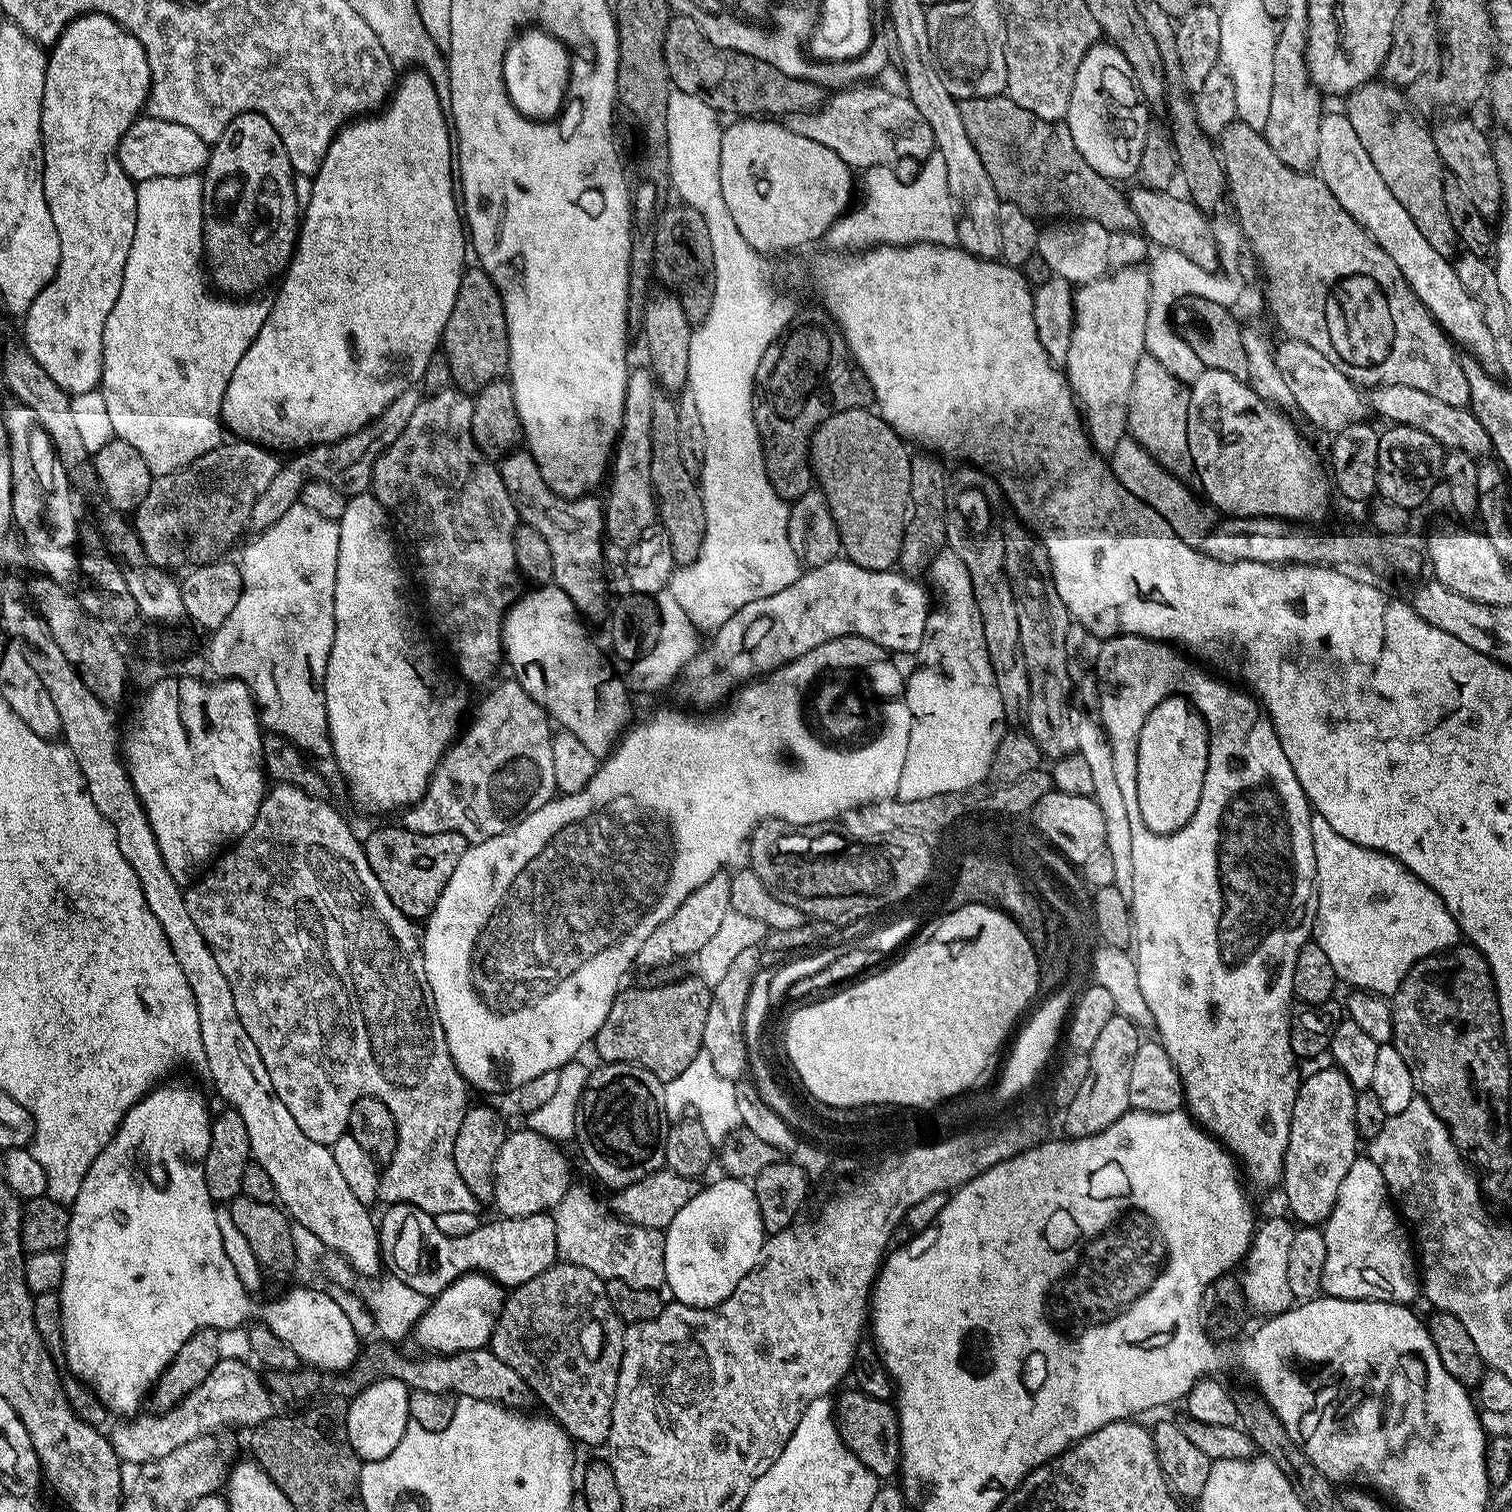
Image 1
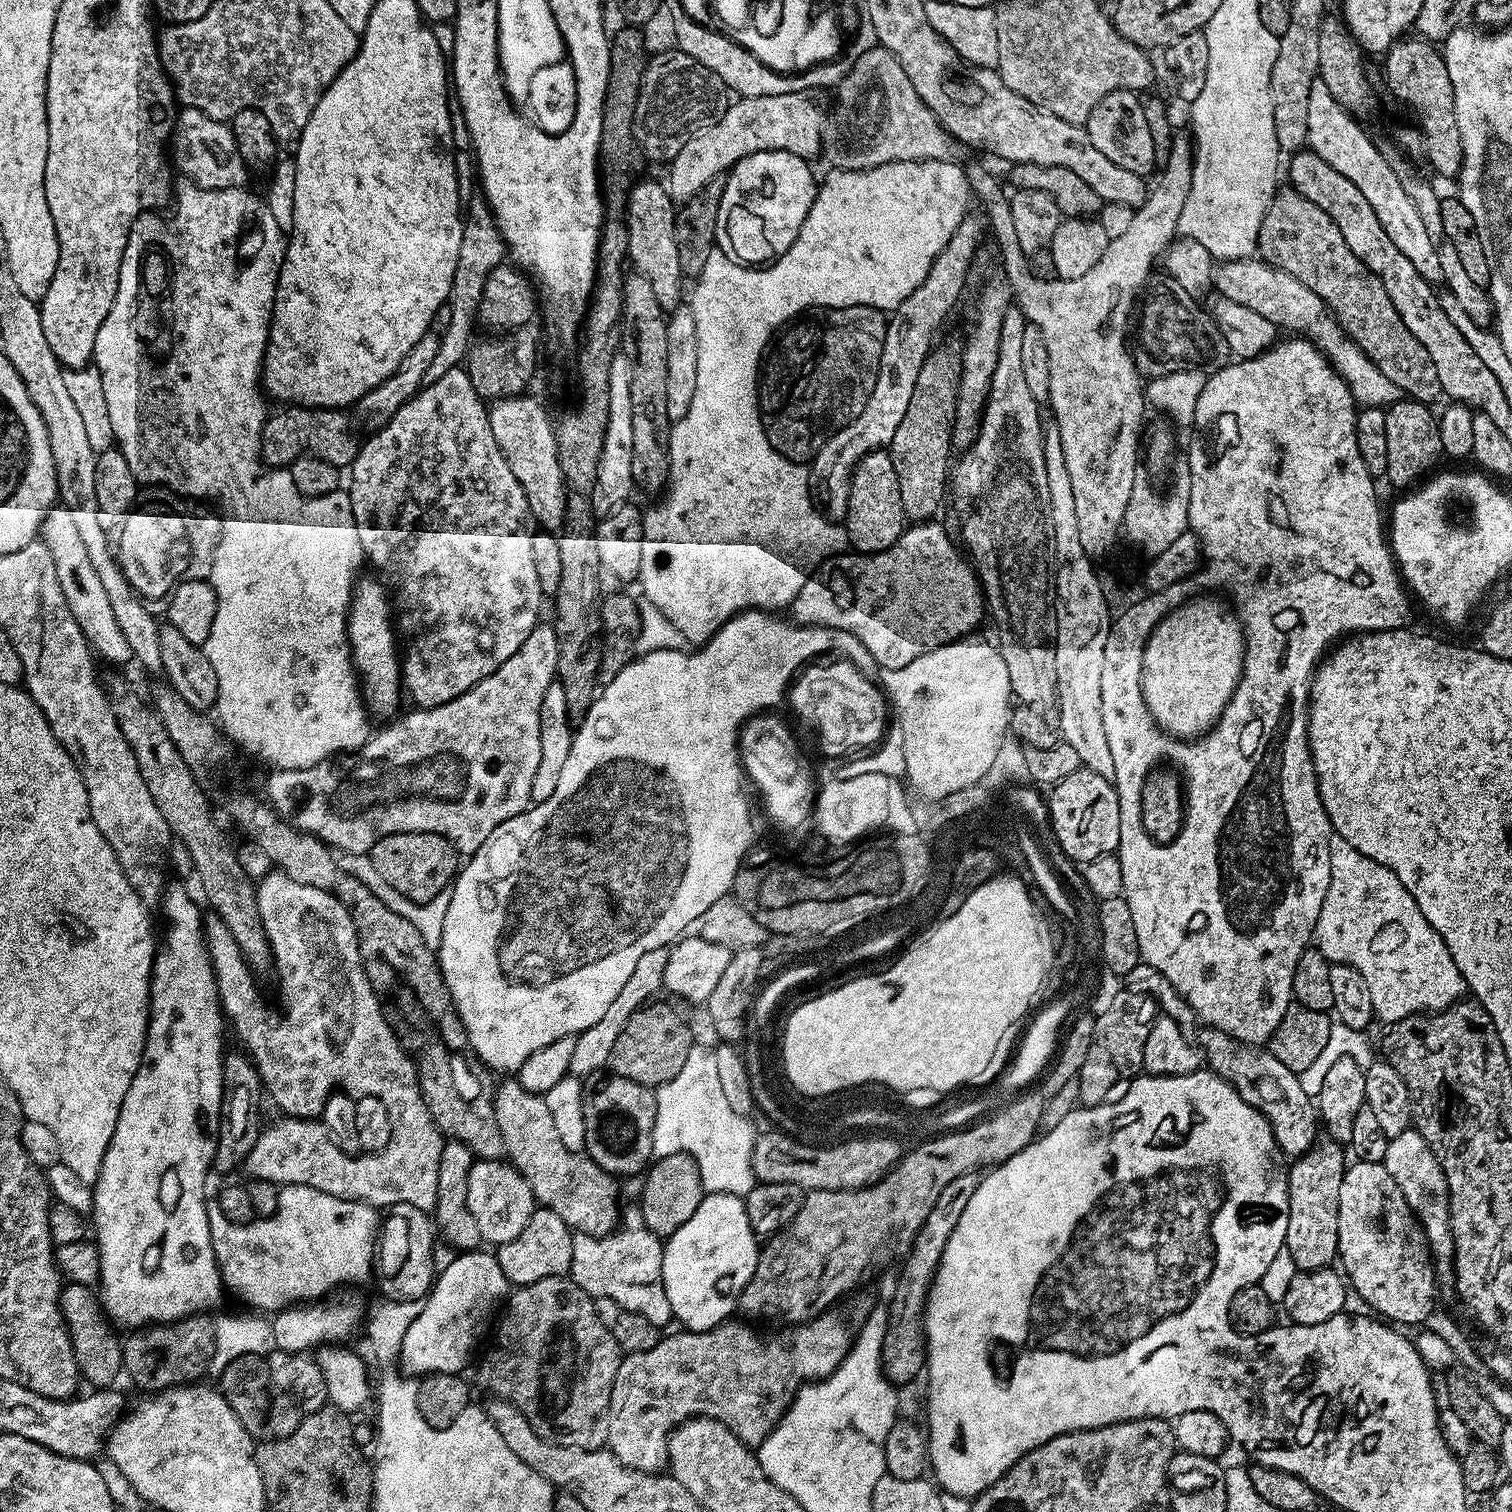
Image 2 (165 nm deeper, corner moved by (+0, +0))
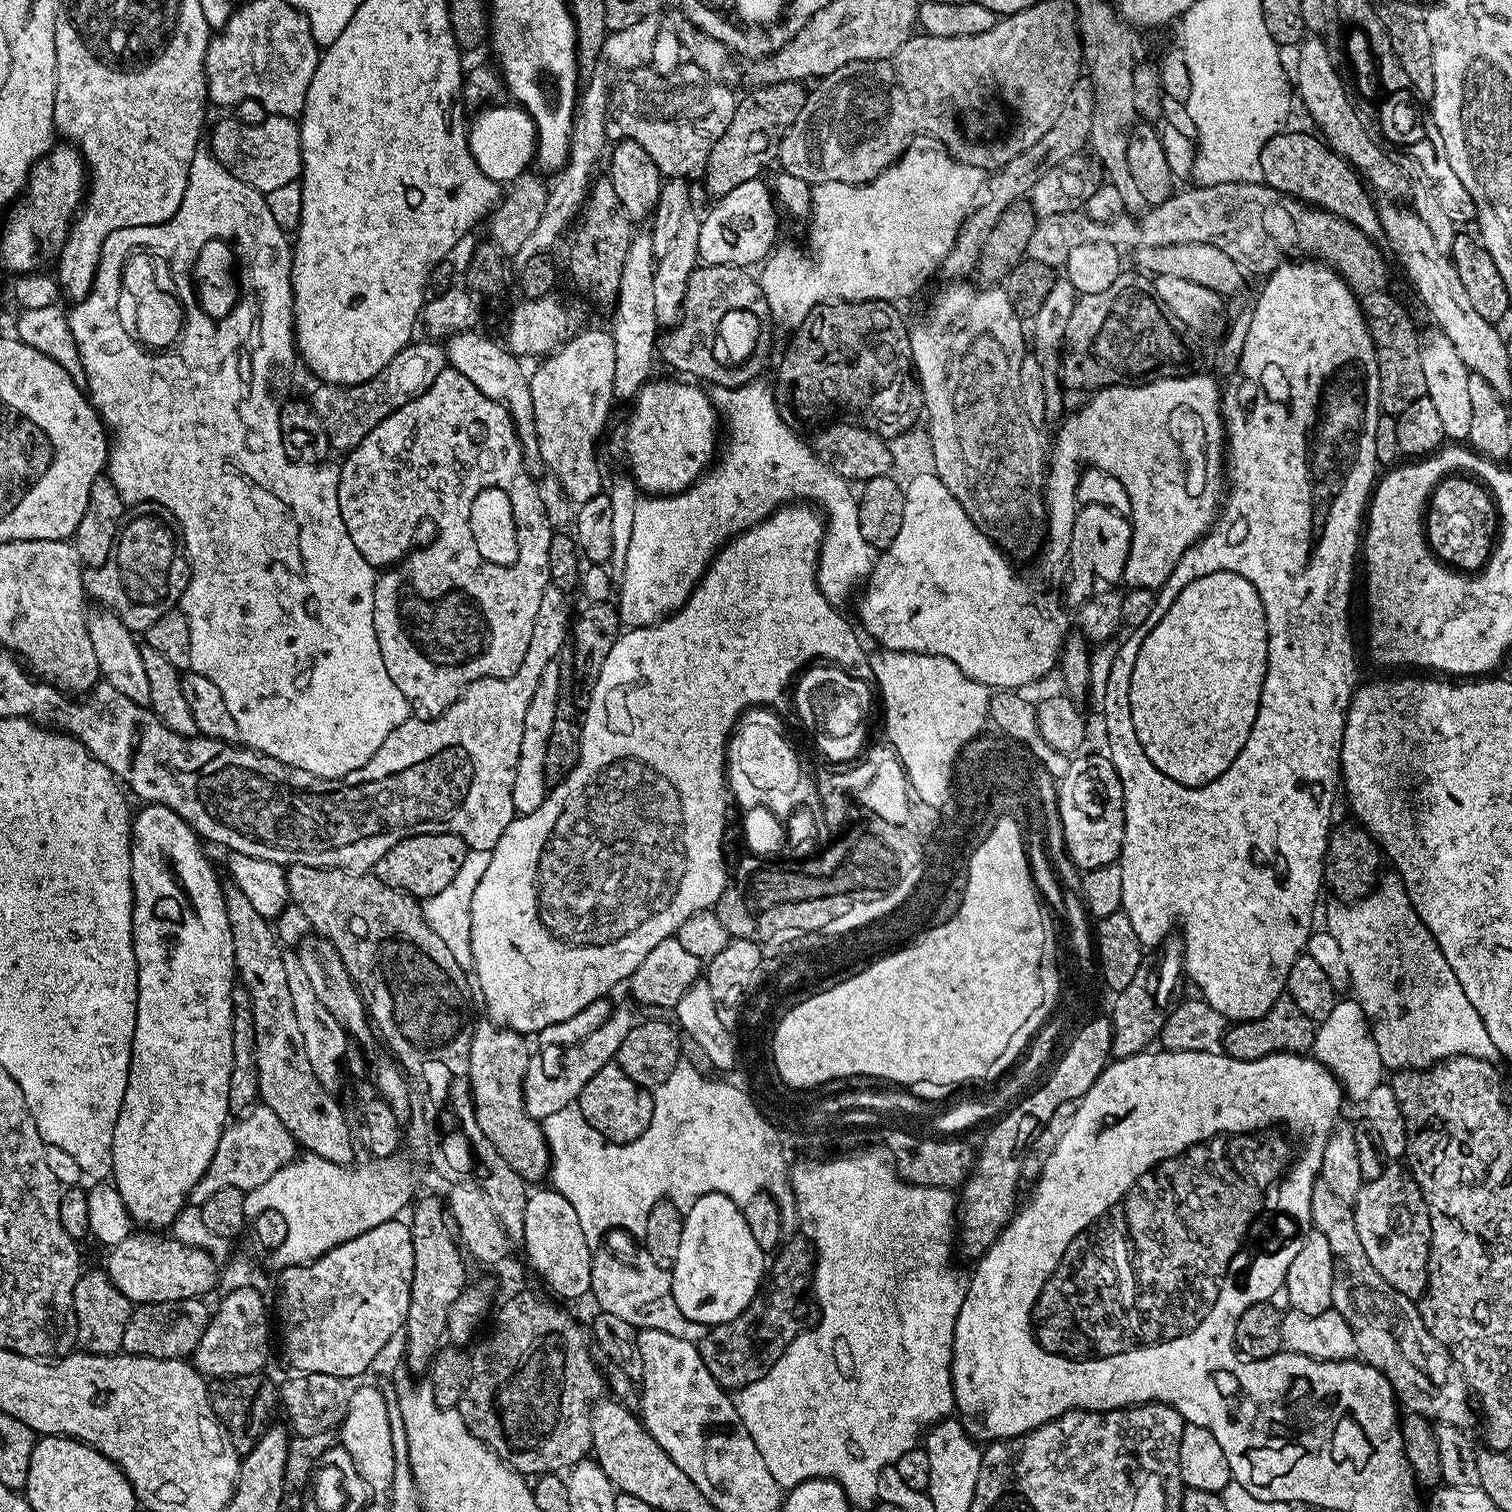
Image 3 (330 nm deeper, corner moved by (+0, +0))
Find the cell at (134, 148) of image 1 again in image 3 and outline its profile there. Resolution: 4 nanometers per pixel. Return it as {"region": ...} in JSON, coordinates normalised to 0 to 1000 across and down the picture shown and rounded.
{"region":[[[177,76],[170,82],[159,82],[155,78],[146,79],[140,85],[141,103],[165,125],[177,128],[190,121],[198,120],[200,110],[198,83],[192,77]]]}

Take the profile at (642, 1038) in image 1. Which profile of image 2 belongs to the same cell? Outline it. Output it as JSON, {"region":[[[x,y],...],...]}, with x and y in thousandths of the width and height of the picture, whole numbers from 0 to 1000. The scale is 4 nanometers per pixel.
{"region":[[[429,663],[423,667],[414,676],[414,681],[409,684],[409,689],[406,689],[406,694],[403,694],[401,706],[404,711],[417,713],[417,716],[427,717],[433,720],[437,717],[443,716],[451,705],[454,705],[454,697],[456,697],[459,686],[452,675],[442,664]]]}

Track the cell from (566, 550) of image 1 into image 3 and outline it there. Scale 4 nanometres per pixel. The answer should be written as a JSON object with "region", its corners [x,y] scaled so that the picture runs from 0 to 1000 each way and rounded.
{"region":[[[317,218],[299,220],[296,223],[295,232],[298,245],[311,250],[311,253],[313,253],[313,255],[316,255],[316,258],[319,258],[321,263],[335,269],[339,275],[341,290],[344,292],[347,305],[352,308],[356,308],[356,290],[353,287],[353,263],[351,263],[350,247],[347,246],[346,242],[344,241],[346,240],[339,235],[335,229],[331,228],[330,230],[324,223],[319,222]]]}

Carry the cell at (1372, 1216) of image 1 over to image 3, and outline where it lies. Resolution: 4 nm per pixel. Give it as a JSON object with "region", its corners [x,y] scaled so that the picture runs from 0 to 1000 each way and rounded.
{"region":[[[919,769],[915,776],[911,779],[902,781],[894,796],[894,802],[896,808],[898,811],[898,819],[901,819],[903,832],[906,832],[909,840],[911,840],[911,843],[914,843],[914,845],[917,845],[917,848],[919,848],[922,853],[938,858],[944,847],[944,823],[947,821],[947,814],[944,798],[940,792],[940,787],[935,782],[933,775],[925,769]]]}

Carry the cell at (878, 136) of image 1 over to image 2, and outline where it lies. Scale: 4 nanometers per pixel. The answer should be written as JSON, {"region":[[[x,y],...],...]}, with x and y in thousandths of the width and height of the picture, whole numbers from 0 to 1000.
{"region":[[[530,61],[522,62],[513,62],[511,64],[493,64],[490,63],[485,65],[481,69],[480,75],[474,80],[472,85],[464,86],[448,102],[444,104],[442,111],[442,119],[440,124],[444,128],[445,133],[452,134],[459,131],[471,119],[478,117],[488,106],[496,102],[509,101],[509,99],[517,99],[526,103],[538,104],[542,103],[544,101],[544,91],[546,87],[546,82],[542,80],[542,74],[534,67],[535,64]]]}

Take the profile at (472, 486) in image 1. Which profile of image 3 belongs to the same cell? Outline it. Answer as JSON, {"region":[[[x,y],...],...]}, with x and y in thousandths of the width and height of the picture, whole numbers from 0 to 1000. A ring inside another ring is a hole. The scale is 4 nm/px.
{"region":[[[298,245],[290,247],[284,258],[269,266],[269,269],[261,271],[258,276],[250,279],[250,282],[247,282],[247,284],[239,290],[235,297],[227,302],[224,316],[224,337],[226,340],[229,353],[231,353],[231,358],[237,361],[237,366],[239,366],[239,369],[242,369],[242,372],[245,372],[245,374],[250,379],[247,390],[247,417],[250,419],[253,438],[255,438],[255,446],[258,446],[258,451],[266,456],[266,462],[269,462],[274,476],[290,475],[306,459],[310,452],[321,448],[335,448],[340,446],[340,443],[345,440],[345,435],[348,435],[348,427],[351,427],[351,419],[353,417],[353,408],[356,407],[358,390],[364,388],[364,358],[366,354],[365,347],[362,345],[362,336],[349,312],[350,308],[347,305],[344,292],[341,290],[341,283],[339,281],[339,275],[335,269],[321,263],[321,261],[319,261],[319,258],[316,258],[311,250]],[[322,323],[334,325],[340,337],[340,348],[343,351],[343,369],[337,374],[327,373],[318,369],[311,353],[311,335],[315,327]]]}

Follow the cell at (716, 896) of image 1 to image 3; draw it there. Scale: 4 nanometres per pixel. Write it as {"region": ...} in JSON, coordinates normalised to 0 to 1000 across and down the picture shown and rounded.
{"region":[[[405,666],[403,673],[393,681],[393,684],[388,684],[385,689],[376,690],[372,694],[373,707],[368,712],[362,712],[360,706],[354,702],[350,703],[347,711],[347,733],[351,737],[351,739],[359,741],[364,739],[364,737],[367,737],[368,734],[372,734],[374,731],[382,729],[384,726],[385,718],[398,708],[398,705],[405,703],[409,697],[409,692],[411,692],[411,688],[414,687],[414,684],[417,684],[419,677],[421,677],[422,672],[420,672],[415,667]]]}

